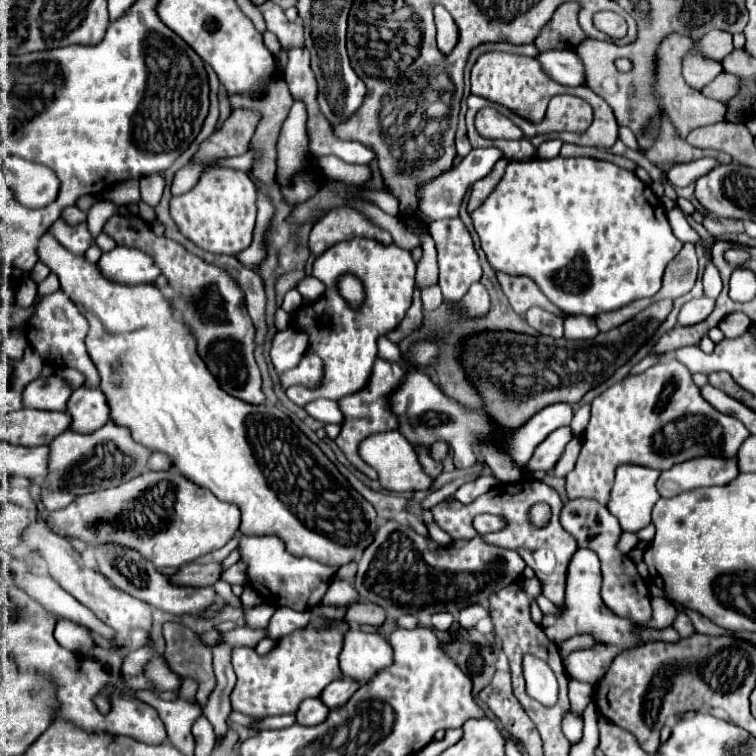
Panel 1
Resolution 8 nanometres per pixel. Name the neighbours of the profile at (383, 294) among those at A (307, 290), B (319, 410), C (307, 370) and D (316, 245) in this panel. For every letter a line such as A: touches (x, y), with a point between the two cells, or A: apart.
A: touches (322, 283)
B: touches (320, 398)
C: touches (318, 380)
D: touches (353, 238)

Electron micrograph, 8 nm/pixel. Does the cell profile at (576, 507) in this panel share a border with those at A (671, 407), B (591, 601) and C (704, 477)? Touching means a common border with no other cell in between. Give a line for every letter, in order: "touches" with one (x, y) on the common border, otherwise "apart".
A: touches (588, 499)
B: touches (603, 599)
C: apart

